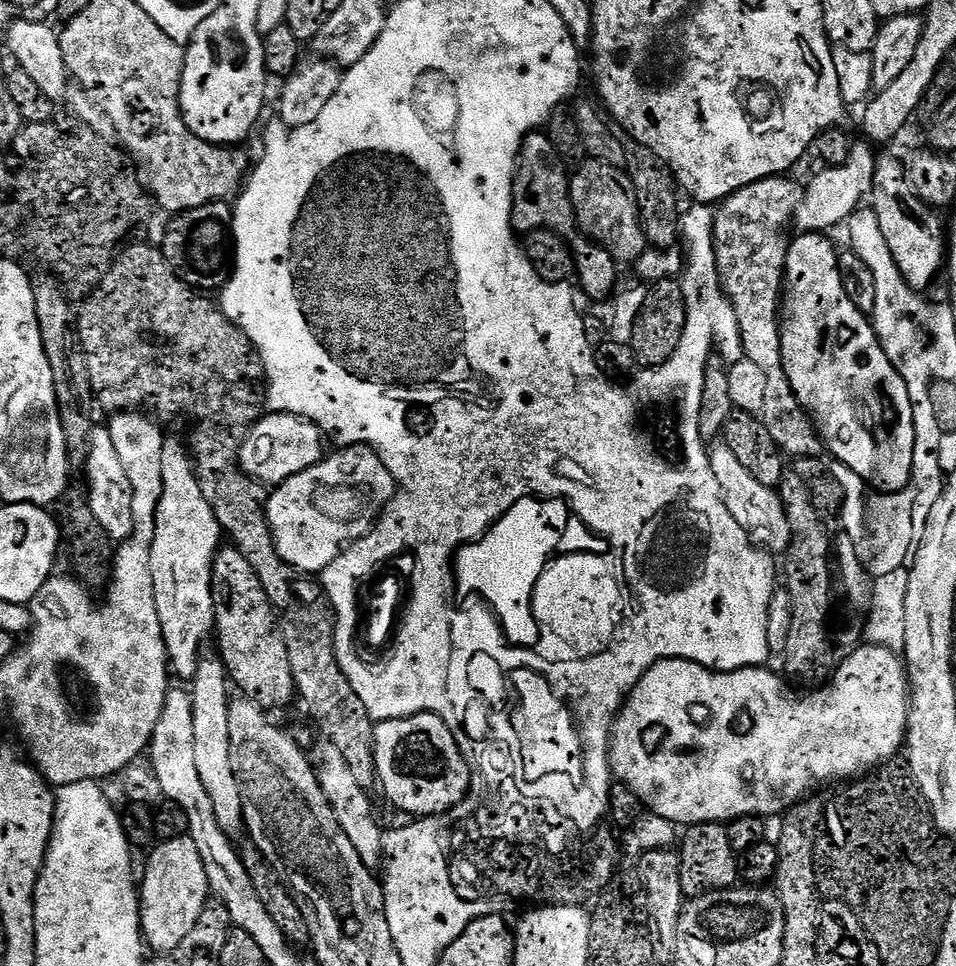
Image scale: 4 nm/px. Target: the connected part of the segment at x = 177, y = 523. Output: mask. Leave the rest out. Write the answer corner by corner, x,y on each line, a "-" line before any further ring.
165,439
162,446
162,498
158,502
158,510
156,511
156,525
154,526
154,542
150,546
150,574
154,578
154,602
158,606
158,622
162,622
162,634
166,642
166,650
168,651
168,662
173,673
176,672
184,679
184,682
191,681
195,676
198,666
202,659
200,647
204,644
204,639
209,639
210,633
213,631
216,623
216,611
214,610
214,598
212,597
212,563
217,552
222,547
222,529
218,518
214,518
214,510
210,510
210,502
206,502
206,494
202,494
202,486
196,477
196,469
192,463
192,457
189,449
180,440

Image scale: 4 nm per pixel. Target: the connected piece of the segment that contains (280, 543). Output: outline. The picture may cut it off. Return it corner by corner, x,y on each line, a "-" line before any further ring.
356,442
351,446
344,446
341,448
344,448
341,452
336,452
333,456
331,456
331,454
325,455
314,466
302,470
302,474
294,474
286,482
275,485
275,487
271,489
268,497
268,507
266,511
268,514
268,525
272,531
272,541
276,543
276,549
281,558
298,572
303,572
305,574
319,574
323,572
324,568
330,566
330,562
334,562
334,558
338,558
338,554
343,552
353,540
361,540
364,535
373,528
376,521
380,519
381,514
384,513
385,506
391,502
393,496
395,496
398,491
395,475
389,471
387,464
383,464
383,462
380,461
379,455
377,455
371,447

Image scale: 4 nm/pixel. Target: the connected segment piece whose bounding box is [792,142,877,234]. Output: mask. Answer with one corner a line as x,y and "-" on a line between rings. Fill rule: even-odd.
855,143
846,162
841,167
821,169
812,177
793,209
793,225
799,233
828,232
830,228
843,225
852,213
859,209
860,200
871,191
877,157
866,144

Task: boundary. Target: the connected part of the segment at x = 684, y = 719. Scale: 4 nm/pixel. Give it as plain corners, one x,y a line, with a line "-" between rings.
865,643
855,650
849,651
848,656
839,661
838,667
832,674
831,680
823,686
817,687
809,696
800,697
787,679
767,672
768,668
752,667
740,668
733,672
718,672
703,664
695,664
691,658
661,658
650,666
630,689
623,701
619,712
615,713
610,737
612,745
608,748
608,764
612,767
615,779
619,783
630,786
634,794
638,794
641,805
647,811
660,815
675,826
691,826
694,824
718,824
741,820
744,816
779,817
781,814
801,803
809,795
808,792
815,784
828,784
831,780
848,782
853,778
863,777
873,770
887,765
888,760
896,751
903,749
908,734
908,674
906,665
899,655
890,648
879,644

